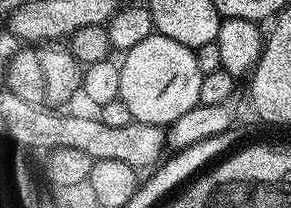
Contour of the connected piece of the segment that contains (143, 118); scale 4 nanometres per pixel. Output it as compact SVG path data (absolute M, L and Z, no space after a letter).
M155 32L148 36L148 40L140 40L136 48L121 55L118 71L118 97L128 104L128 112L132 112L135 122L166 128L170 123L180 120L184 112L199 105L202 73L196 64L194 51L184 44L176 44L176 40L168 40L168 36Z

